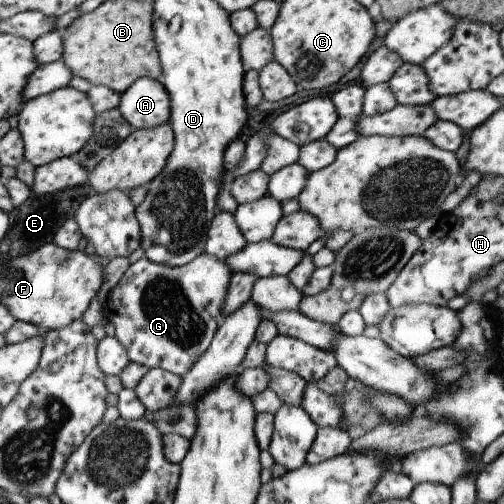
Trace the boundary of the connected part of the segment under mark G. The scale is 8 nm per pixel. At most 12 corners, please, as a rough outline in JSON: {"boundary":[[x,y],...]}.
{"boundary":[[205,253],[146,257],[108,295],[129,363],[179,377],[209,347],[232,276]]}

